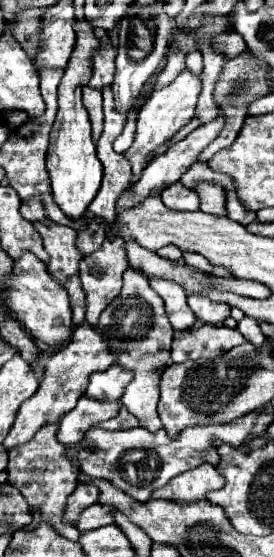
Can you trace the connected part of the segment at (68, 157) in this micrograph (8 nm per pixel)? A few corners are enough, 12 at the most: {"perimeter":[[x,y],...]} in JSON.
{"perimeter":[[78,21],[46,167],[58,207],[84,215],[102,181],[82,87],[100,49]]}

